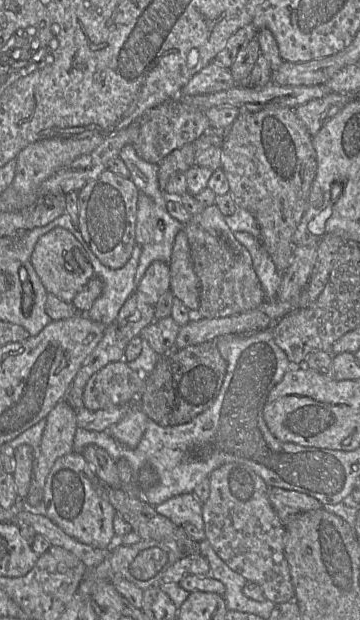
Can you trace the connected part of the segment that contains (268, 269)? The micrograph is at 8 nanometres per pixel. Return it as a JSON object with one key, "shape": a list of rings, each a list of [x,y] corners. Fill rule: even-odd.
{"shape":[[[235,232],[235,238],[250,253],[253,268],[264,291],[265,300],[276,299],[282,275],[259,239],[248,232]]]}

